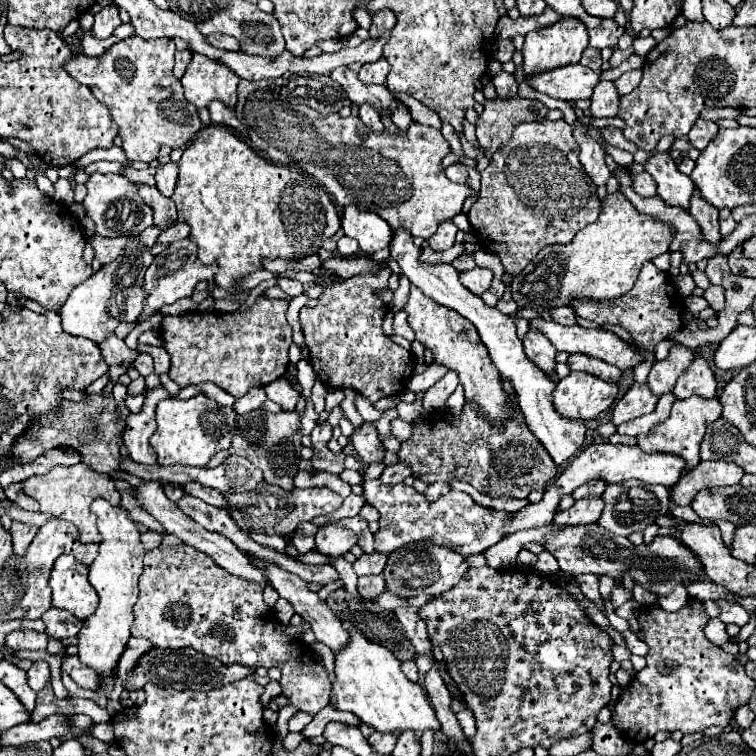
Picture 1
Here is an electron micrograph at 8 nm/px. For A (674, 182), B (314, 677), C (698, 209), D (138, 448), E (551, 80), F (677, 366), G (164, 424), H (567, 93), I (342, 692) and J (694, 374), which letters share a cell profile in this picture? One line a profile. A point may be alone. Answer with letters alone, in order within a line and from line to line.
A
B
C
D
E H
F
G
I
J

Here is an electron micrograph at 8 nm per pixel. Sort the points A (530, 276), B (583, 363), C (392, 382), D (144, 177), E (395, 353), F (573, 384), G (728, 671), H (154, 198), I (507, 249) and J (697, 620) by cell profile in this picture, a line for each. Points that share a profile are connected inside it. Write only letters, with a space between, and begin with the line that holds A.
A
B
C E
D
F
G J
H
I

